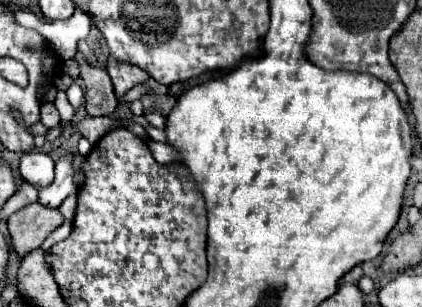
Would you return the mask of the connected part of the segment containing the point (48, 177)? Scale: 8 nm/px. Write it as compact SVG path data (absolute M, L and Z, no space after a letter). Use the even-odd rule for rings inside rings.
M26 152L20 160L20 174L26 182L44 188L54 180L54 160L44 152Z

